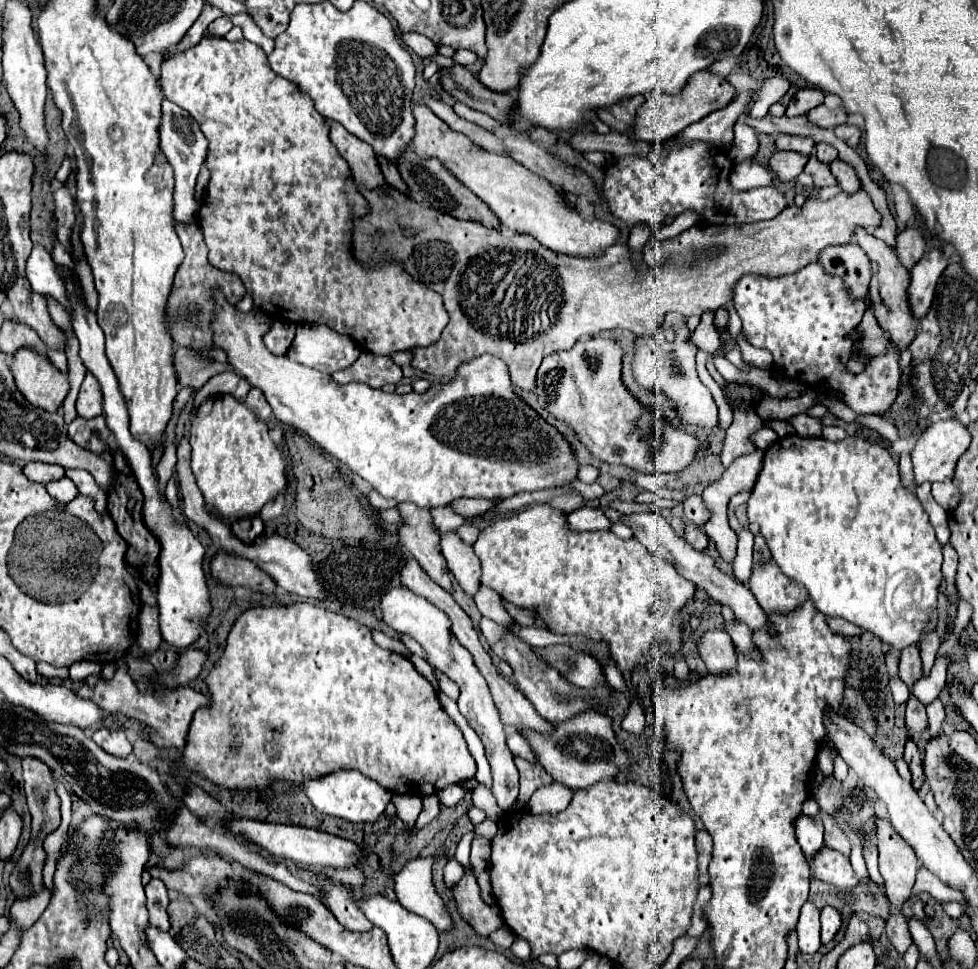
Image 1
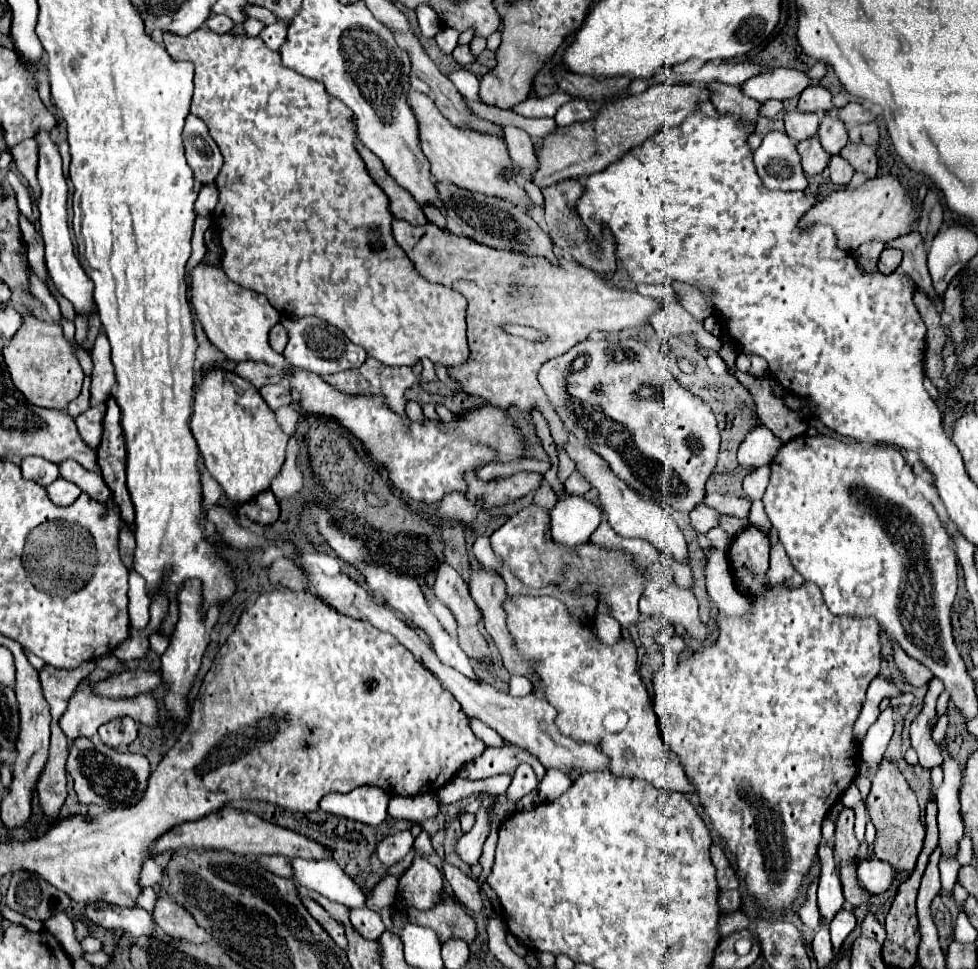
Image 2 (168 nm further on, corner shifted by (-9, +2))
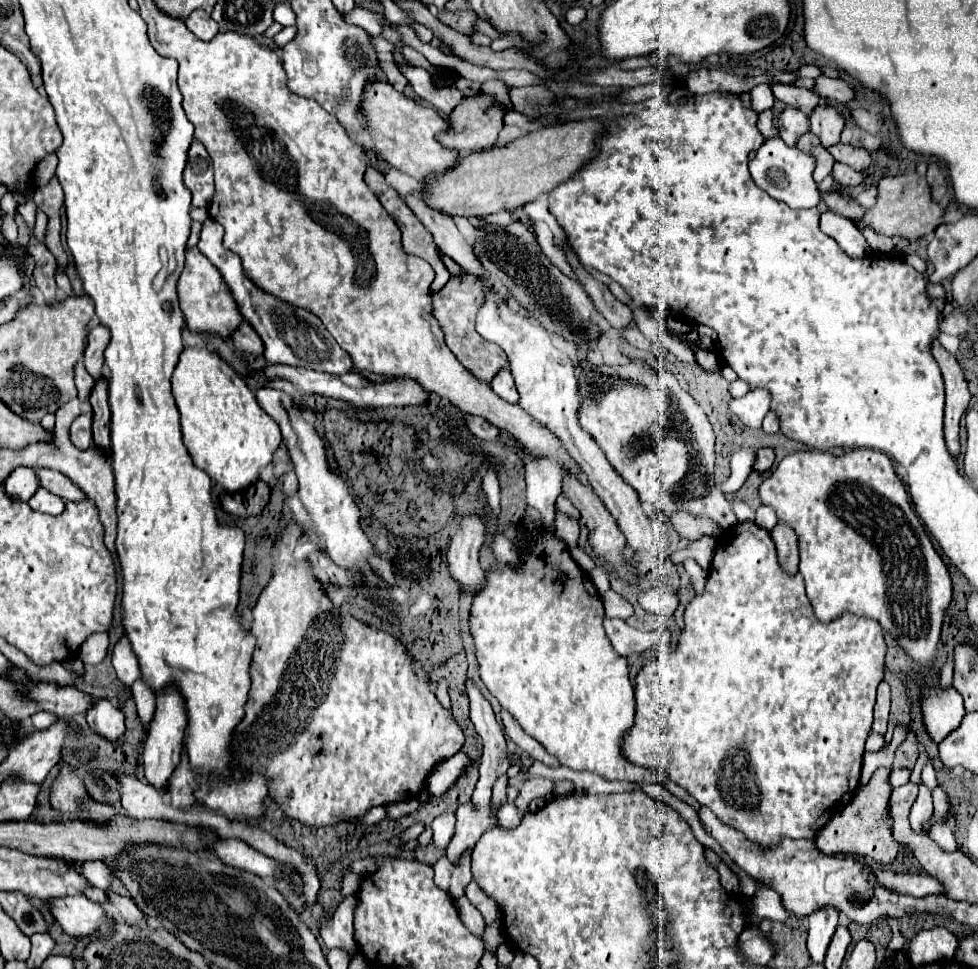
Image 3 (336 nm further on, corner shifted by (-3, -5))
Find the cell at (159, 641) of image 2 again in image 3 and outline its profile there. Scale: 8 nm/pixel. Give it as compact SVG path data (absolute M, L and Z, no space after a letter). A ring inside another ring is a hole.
M141 680L133 682L131 694L133 694L133 700L135 700L137 714L139 714L139 720L143 724L143 730L147 734L149 732L149 724L151 724L153 714L155 714L155 700L157 698L149 692L149 688L145 688L145 684L141 684Z

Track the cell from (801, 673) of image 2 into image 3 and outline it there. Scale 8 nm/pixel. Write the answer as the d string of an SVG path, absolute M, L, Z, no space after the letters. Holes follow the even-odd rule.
M755 522L735 524L733 528L725 530L717 540L717 550L711 560L705 590L687 604L685 628L677 640L675 650L671 650L669 654L661 654L653 662L645 664L635 678L635 722L623 736L621 756L635 766L643 766L649 770L666 770L669 780L685 788L701 806L707 806L711 812L719 816L719 820L737 828L753 842L769 846L783 836L813 840L817 832L837 812L841 812L841 808L845 808L851 802L859 786L863 746L873 724L875 690L877 684L883 680L885 652L887 646L883 640L883 630L877 624L877 620L843 612L829 624L819 622L805 594L803 576L799 572L791 576L779 566L775 542L771 540L769 532L757 526Z

